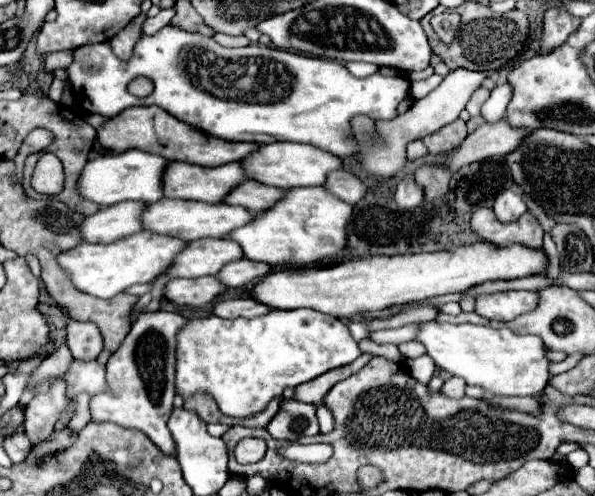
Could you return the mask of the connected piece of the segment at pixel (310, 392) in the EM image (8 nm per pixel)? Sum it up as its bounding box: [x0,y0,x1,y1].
[295,354,373,406]

